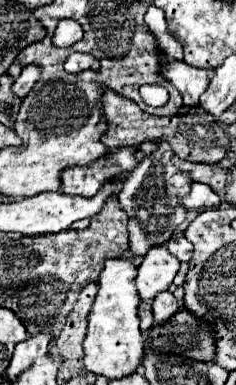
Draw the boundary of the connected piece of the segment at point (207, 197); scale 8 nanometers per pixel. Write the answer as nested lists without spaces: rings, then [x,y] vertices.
[[[194,182],[190,196],[186,200],[182,200],[182,206],[192,208],[192,210],[204,210],[204,208],[216,206],[218,202],[220,202],[220,198],[212,188],[208,188],[208,186],[200,184],[200,182]]]

